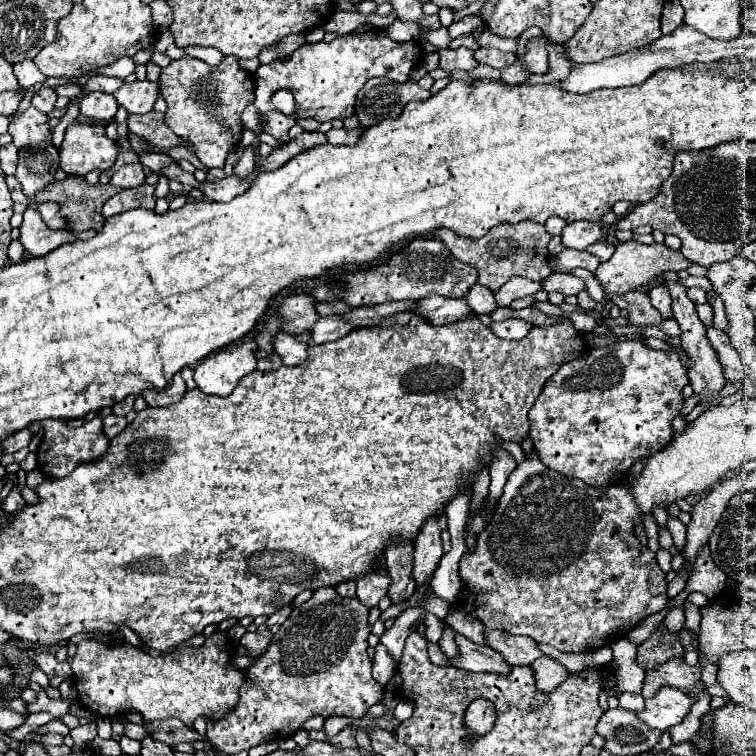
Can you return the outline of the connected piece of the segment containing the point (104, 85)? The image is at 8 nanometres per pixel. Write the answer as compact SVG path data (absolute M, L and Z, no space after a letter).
M91 76L83 86L81 86L81 90L83 90L83 94L87 94L87 92L115 92L119 86L123 84L123 80L121 78L115 78L115 76Z

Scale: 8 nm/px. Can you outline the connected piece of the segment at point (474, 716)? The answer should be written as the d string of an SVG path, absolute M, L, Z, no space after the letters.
M475 700L473 704L469 704L469 708L465 712L465 724L475 738L487 734L493 726L495 718L497 716L495 716L493 704L487 700Z

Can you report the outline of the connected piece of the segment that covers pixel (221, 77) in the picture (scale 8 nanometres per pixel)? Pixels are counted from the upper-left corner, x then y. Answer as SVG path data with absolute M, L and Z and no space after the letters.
M225 56L219 66L209 66L197 58L171 60L171 64L161 70L159 90L167 102L165 124L183 140L195 146L197 158L207 168L223 168L227 154L239 144L243 134L241 112L247 104L255 100L253 76L239 68L235 56Z

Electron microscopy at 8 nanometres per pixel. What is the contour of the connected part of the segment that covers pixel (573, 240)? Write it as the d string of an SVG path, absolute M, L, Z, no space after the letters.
M571 222L565 226L561 238L565 248L573 250L585 250L589 244L599 242L603 236L603 230L595 222Z

